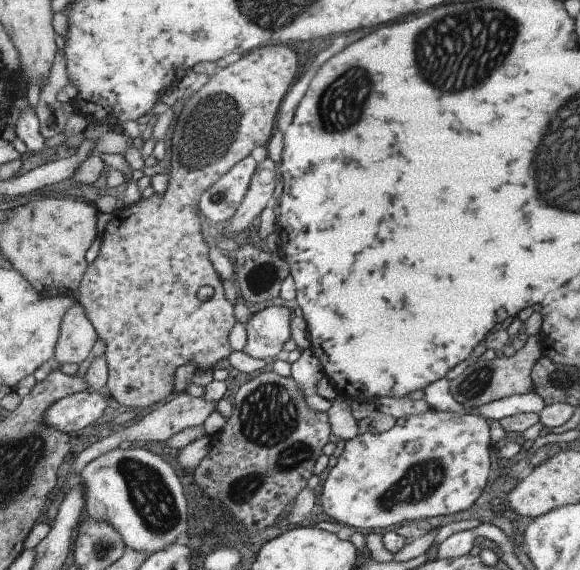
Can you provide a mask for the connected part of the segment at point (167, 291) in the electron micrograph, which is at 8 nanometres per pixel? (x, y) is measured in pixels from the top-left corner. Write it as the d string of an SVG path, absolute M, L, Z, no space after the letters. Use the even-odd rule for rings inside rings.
M259 49L253 50L253 53L248 53L239 58L235 63L228 65L219 71L215 77L210 77L211 81L203 87L201 93L196 92L188 100L182 109L180 116L176 121L176 127L174 129L174 139L172 147L171 157L171 172L169 187L167 191L161 195L155 195L151 199L142 199L134 205L128 207L118 208L113 213L112 220L109 222L106 233L102 236L102 245L97 259L88 267L88 271L85 272L84 280L80 285L80 298L79 301L84 305L88 316L91 318L93 325L96 327L97 333L101 339L106 342L106 360L109 366L109 377L107 389L109 389L112 397L121 405L130 408L143 408L151 407L159 401L167 401L169 395L173 394L173 387L175 387L175 371L182 365L189 365L192 363L196 366L196 371L199 370L211 370L215 369L220 362L231 357L234 349L230 342L230 333L233 331L237 319L235 319L235 307L227 301L225 297L225 289L223 289L223 280L219 275L219 272L215 269L212 259L209 259L209 253L211 253L211 247L209 243L205 241L203 237L203 225L201 224L201 211L200 199L202 195L215 184L217 180L220 180L226 173L229 173L240 161L243 161L246 157L252 155L253 151L257 147L267 146L273 131L275 131L275 123L277 118L275 117L275 109L279 113L279 107L281 107L281 101L283 97L287 95L289 87L293 85L295 81L295 75L297 75L297 69L299 69L299 55L297 53L261 53ZM203 285L209 285L214 290L214 294L206 301L201 301L197 295L199 295L199 289Z

